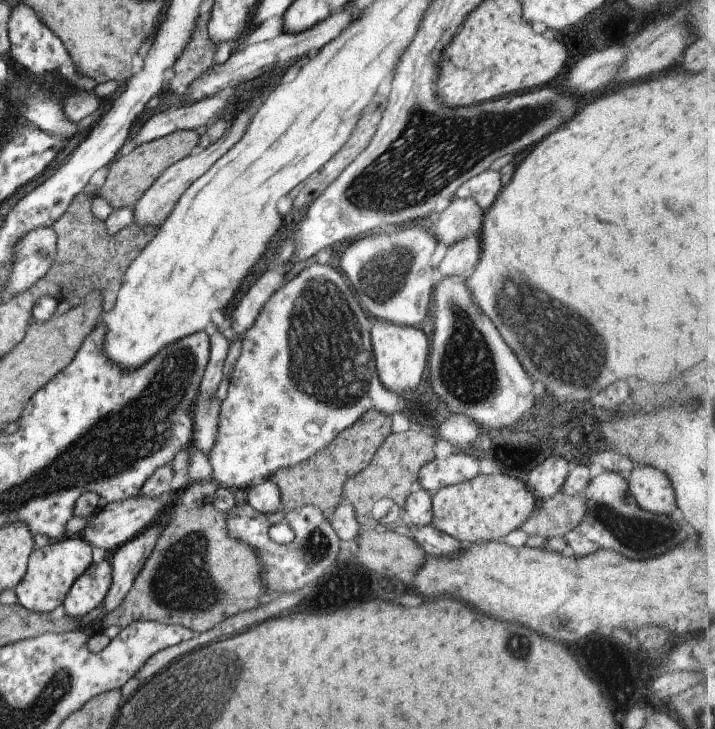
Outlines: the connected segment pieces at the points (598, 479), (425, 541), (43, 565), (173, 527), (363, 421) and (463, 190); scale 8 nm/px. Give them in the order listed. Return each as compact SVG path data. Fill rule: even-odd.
M604 471L590 478L584 486L585 514L581 522L564 536L565 544L571 548L569 553L582 558L597 550L613 551L628 559L641 560L653 558L667 552L685 540L685 532L679 528L684 526L678 516L667 514L651 514L639 508L629 494L628 482L619 473Z
M431 523L425 526L409 526L411 539L413 539L419 548L423 549L426 556L433 558L447 558L447 556L455 556L457 552L461 552L466 545L460 543L455 538L439 531Z
M79 535L66 536L39 550L32 550L28 556L25 574L13 588L16 603L29 612L47 613L57 608L77 576L81 576L92 563L91 558L91 548Z
M183 499L175 504L173 510L169 510L171 512L169 520L161 530L151 554L147 556L140 572L133 579L129 592L125 594L125 598L119 602L115 610L102 614L99 619L102 630L111 625L123 630L132 622L143 620L143 622L157 621L166 625L179 624L199 634L223 622L229 616L235 616L243 610L251 610L259 605L259 598L265 592L259 580L259 558L255 556L255 550L251 546L229 538L225 526L227 514L215 510L208 500Z
M367 410L365 416L355 420L355 424L339 432L332 440L331 446L323 448L319 454L307 462L295 464L291 468L278 470L271 479L275 482L283 509L293 510L303 504L312 504L320 511L330 514L340 502L343 483L363 470L369 464L369 458L391 433L391 418L377 410Z
M485 169L469 178L467 182L463 182L455 191L455 196L461 200L471 198L471 200L475 200L475 204L479 204L483 208L483 211L487 210L495 202L497 194L501 190L499 177L499 171Z

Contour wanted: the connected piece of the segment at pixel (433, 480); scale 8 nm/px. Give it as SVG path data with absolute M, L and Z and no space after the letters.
M466 450L458 454L454 454L453 451L446 458L433 458L429 460L429 462L423 464L418 472L416 487L421 488L432 494L441 487L467 481L470 478L473 478L474 476L477 476L479 474L479 459L474 458L473 456L471 456L471 454L466 454Z

